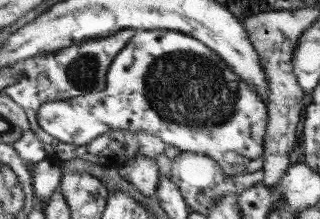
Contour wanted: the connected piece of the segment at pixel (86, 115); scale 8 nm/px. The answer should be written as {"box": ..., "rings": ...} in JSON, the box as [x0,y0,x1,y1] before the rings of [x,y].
{"box":[39,30,268,176],"rings":[[[171,30],[139,31],[116,56],[108,71],[107,84],[104,91],[45,103],[39,109],[42,129],[64,143],[81,146],[102,140],[110,131],[146,131],[181,151],[192,150],[210,156],[222,165],[226,174],[232,176],[265,168],[268,105],[264,97],[260,96],[256,87],[252,87],[252,83],[236,75],[220,55],[195,36]]]}

